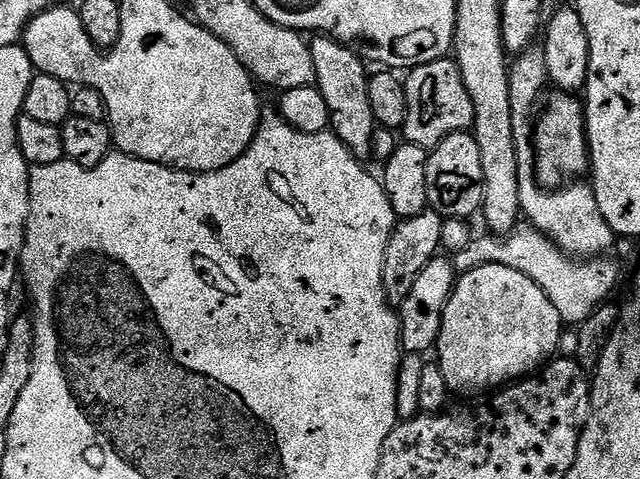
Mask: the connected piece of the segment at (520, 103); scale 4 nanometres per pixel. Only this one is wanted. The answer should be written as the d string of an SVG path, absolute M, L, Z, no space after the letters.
M534 44L512 59L509 67L511 128L515 128L515 152L519 160L517 175L521 213L565 253L580 258L598 257L609 252L617 235L607 220L603 219L592 185L585 182L569 183L566 187L552 191L546 190L537 182L537 151L533 149L533 127L546 93L545 86L549 85L545 51L540 45Z

